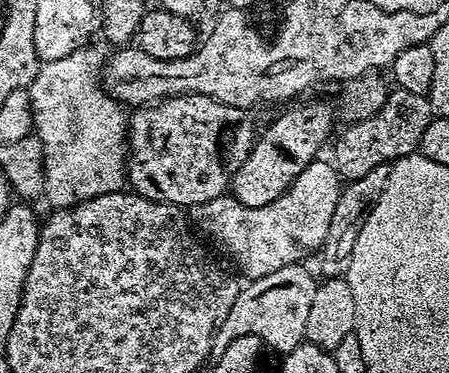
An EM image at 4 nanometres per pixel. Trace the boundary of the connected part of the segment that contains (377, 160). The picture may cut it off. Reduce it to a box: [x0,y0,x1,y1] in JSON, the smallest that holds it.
[330,88,433,183]

